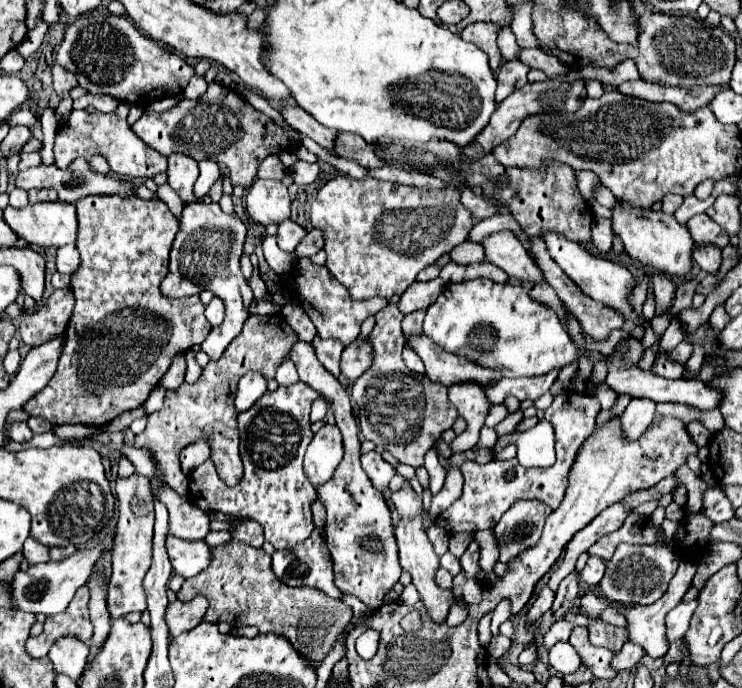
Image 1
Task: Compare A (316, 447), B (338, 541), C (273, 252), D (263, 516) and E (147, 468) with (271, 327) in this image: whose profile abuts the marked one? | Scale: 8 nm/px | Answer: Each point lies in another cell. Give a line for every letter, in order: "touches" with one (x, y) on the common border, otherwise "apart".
A: apart
B: touches (291, 347)
C: apart
D: touches (222, 478)
E: touches (151, 457)

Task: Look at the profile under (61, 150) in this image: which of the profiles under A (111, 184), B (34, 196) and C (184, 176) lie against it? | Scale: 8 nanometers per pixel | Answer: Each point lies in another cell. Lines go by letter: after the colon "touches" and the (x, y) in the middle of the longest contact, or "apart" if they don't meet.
A: touches (70, 163)
B: apart
C: touches (166, 164)

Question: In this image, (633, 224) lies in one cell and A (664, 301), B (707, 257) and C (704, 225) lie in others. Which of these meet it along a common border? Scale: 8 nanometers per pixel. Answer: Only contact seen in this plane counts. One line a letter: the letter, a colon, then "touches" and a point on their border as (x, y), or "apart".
A: touches (665, 274)
B: touches (691, 256)
C: touches (689, 235)

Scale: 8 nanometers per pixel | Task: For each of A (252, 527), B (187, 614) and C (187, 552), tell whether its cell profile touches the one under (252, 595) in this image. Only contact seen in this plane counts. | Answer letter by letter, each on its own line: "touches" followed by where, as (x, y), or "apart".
A: touches (246, 543)
B: touches (193, 598)
C: touches (202, 569)

